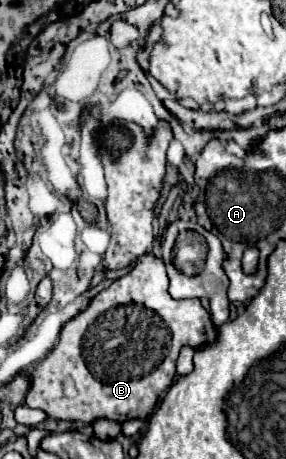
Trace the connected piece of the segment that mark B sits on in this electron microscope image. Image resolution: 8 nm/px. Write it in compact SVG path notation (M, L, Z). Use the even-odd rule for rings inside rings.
M144 254L140 260L136 260L134 268L126 276L114 280L112 286L96 294L84 312L62 324L58 346L32 372L26 406L46 412L46 416L52 420L88 424L98 418L108 418L120 424L132 418L146 420L154 412L160 394L172 384L176 376L174 366L182 346L192 346L196 350L202 344L216 342L216 338L218 330L212 324L208 310L202 310L200 300L170 298L164 262L150 254ZM68 378L74 382L74 386L68 386Z

